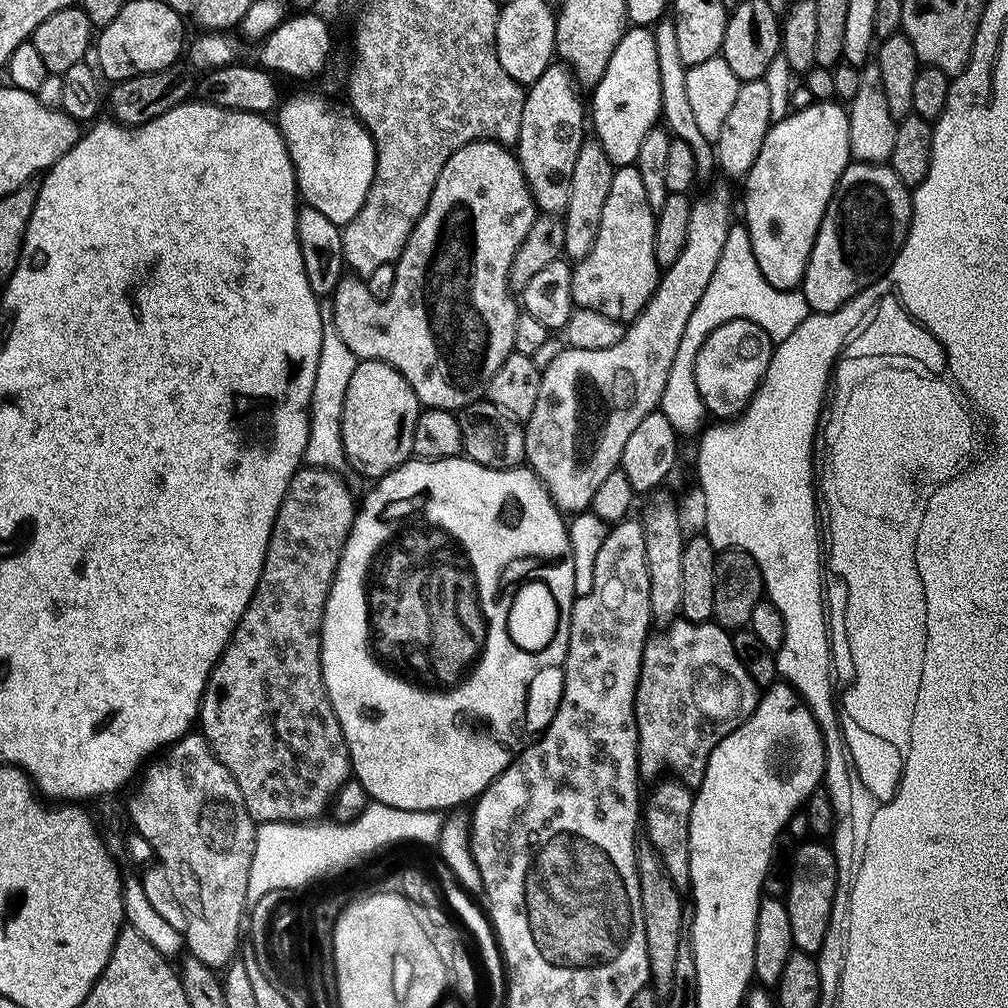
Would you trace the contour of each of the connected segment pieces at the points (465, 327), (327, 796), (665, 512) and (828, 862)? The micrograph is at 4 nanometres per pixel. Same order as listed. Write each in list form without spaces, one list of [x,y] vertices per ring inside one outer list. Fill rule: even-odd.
[[[475,140],[463,144],[442,168],[434,190],[431,191],[430,202],[427,203],[426,210],[415,224],[402,254],[395,263],[395,280],[390,295],[385,300],[376,300],[368,294],[367,283],[355,274],[346,274],[339,280],[330,297],[332,325],[338,338],[342,338],[346,346],[350,346],[357,361],[377,360],[394,366],[394,370],[398,370],[402,378],[410,382],[410,390],[414,390],[424,408],[441,408],[447,412],[459,413],[461,408],[470,406],[474,401],[481,399],[482,394],[487,393],[490,378],[498,374],[498,366],[502,366],[502,362],[506,362],[506,358],[514,350],[514,326],[518,322],[521,309],[518,307],[514,290],[509,286],[510,266],[513,264],[518,246],[522,244],[522,239],[526,238],[537,215],[538,205],[532,196],[532,189],[528,186],[528,177],[520,169],[519,159],[505,145],[497,144],[495,140]]]
[[[301,466],[294,474],[294,478],[290,478],[290,486],[286,486],[286,494],[282,498],[282,506],[278,510],[278,514],[274,518],[274,526],[272,527],[272,533],[270,534],[270,542],[268,543],[268,549],[266,550],[266,558],[264,559],[264,565],[262,566],[262,574],[258,578],[258,586],[254,590],[254,594],[250,598],[250,606],[242,614],[242,618],[238,622],[238,626],[234,630],[234,634],[228,639],[228,644],[224,648],[223,654],[220,656],[219,662],[212,668],[212,673],[208,676],[208,681],[204,687],[204,697],[200,700],[200,714],[198,717],[198,728],[202,733],[205,740],[208,741],[208,745],[212,748],[212,753],[218,758],[218,762],[222,762],[222,766],[226,766],[226,770],[230,770],[230,774],[234,778],[234,782],[238,782],[238,790],[242,790],[242,802],[246,802],[246,810],[252,815],[253,820],[260,824],[273,824],[279,820],[285,822],[316,822],[321,819],[320,816],[329,811],[333,798],[338,794],[338,790],[344,785],[344,783],[353,775],[352,759],[348,756],[348,743],[344,741],[344,735],[342,734],[342,726],[338,722],[338,718],[334,714],[334,706],[330,702],[328,697],[328,691],[324,685],[324,679],[322,678],[322,662],[320,661],[320,627],[322,626],[322,618],[324,617],[324,607],[326,606],[326,598],[328,597],[328,591],[332,585],[332,579],[334,574],[338,570],[338,562],[340,561],[340,555],[342,554],[342,546],[346,546],[346,538],[350,534],[352,529],[352,523],[356,517],[358,511],[358,500],[352,497],[352,492],[348,489],[346,481],[340,477],[339,471],[331,468],[314,468],[311,466]]]
[[[657,490],[647,497],[642,523],[646,542],[646,562],[650,570],[650,610],[657,625],[667,626],[680,616],[682,606],[682,550],[686,532],[680,529],[680,512],[676,500],[665,490]]]
[[[800,842],[795,847],[792,869],[788,872],[788,893],[783,893],[782,899],[786,906],[786,914],[790,914],[793,949],[798,952],[816,954],[826,942],[826,934],[831,922],[836,883],[839,881],[836,855],[833,849],[824,842]]]

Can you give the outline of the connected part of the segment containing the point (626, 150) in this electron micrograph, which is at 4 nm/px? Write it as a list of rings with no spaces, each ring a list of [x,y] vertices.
[[[632,26],[622,42],[614,46],[606,74],[591,89],[590,128],[594,139],[606,150],[606,158],[614,166],[635,165],[642,140],[661,119],[662,82],[658,76],[658,46],[654,46],[654,31],[648,26]]]

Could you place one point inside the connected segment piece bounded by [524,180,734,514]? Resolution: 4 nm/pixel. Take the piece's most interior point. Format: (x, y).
(589, 401)

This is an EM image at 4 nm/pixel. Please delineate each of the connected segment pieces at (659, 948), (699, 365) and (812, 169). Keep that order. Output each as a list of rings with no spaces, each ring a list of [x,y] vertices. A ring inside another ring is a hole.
[[[646,838],[641,839],[636,846],[636,869],[638,870],[638,894],[642,898],[642,926],[646,926],[648,975],[654,981],[657,993],[668,994],[672,991],[674,966],[678,963],[678,942],[682,942],[682,934],[686,931],[686,912],[684,916],[684,904],[680,901],[682,892],[674,886],[674,882],[670,882],[670,874],[666,874],[666,866],[662,866],[662,858],[658,858],[654,846]]]
[[[734,319],[716,327],[695,359],[695,382],[705,409],[720,420],[733,419],[741,414],[759,388],[773,351],[773,341],[760,326],[749,320]]]
[[[822,100],[806,106],[804,109],[795,109],[791,114],[773,123],[766,134],[766,142],[762,142],[762,150],[758,153],[758,158],[754,158],[754,166],[750,166],[748,175],[743,181],[744,184],[744,217],[743,223],[750,234],[750,242],[754,250],[754,258],[758,262],[758,270],[762,270],[762,274],[766,278],[766,282],[770,282],[770,286],[775,288],[783,288],[792,290],[797,287],[804,279],[804,271],[808,265],[808,259],[812,253],[812,247],[816,241],[816,235],[820,229],[822,218],[826,214],[826,206],[830,202],[830,198],[834,194],[837,182],[840,181],[840,175],[843,174],[845,168],[850,163],[848,154],[848,109],[843,103],[836,100]]]

